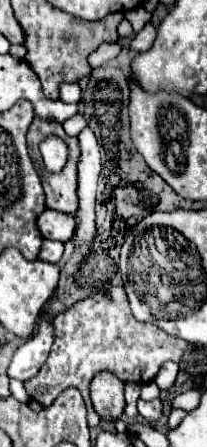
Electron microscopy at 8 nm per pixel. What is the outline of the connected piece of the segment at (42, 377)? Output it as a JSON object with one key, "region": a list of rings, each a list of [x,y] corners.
{"region":[[[121,286],[111,288],[107,294],[85,298],[75,306],[59,312],[53,318],[53,324],[55,342],[49,352],[49,358],[41,366],[39,374],[25,382],[25,390],[41,406],[49,406],[59,392],[63,392],[69,386],[75,386],[83,394],[89,426],[97,426],[101,420],[89,400],[89,382],[93,374],[97,374],[99,370],[111,370],[117,378],[125,382],[129,380],[147,384],[157,376],[163,362],[181,362],[183,354],[191,350],[189,342],[165,334],[155,324],[137,322],[131,314],[127,294]]]}

